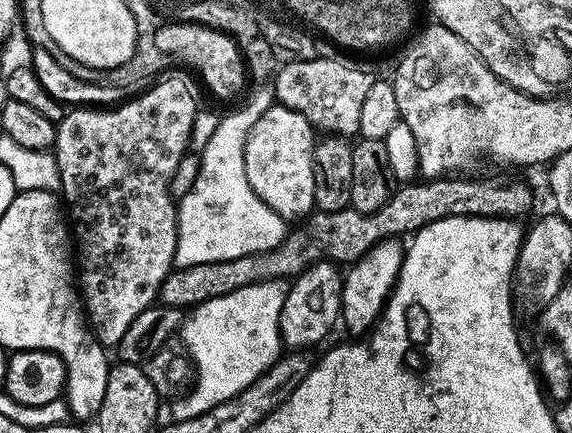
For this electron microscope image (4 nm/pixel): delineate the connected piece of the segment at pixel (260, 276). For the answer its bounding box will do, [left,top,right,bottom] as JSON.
[158,175,535,311]

